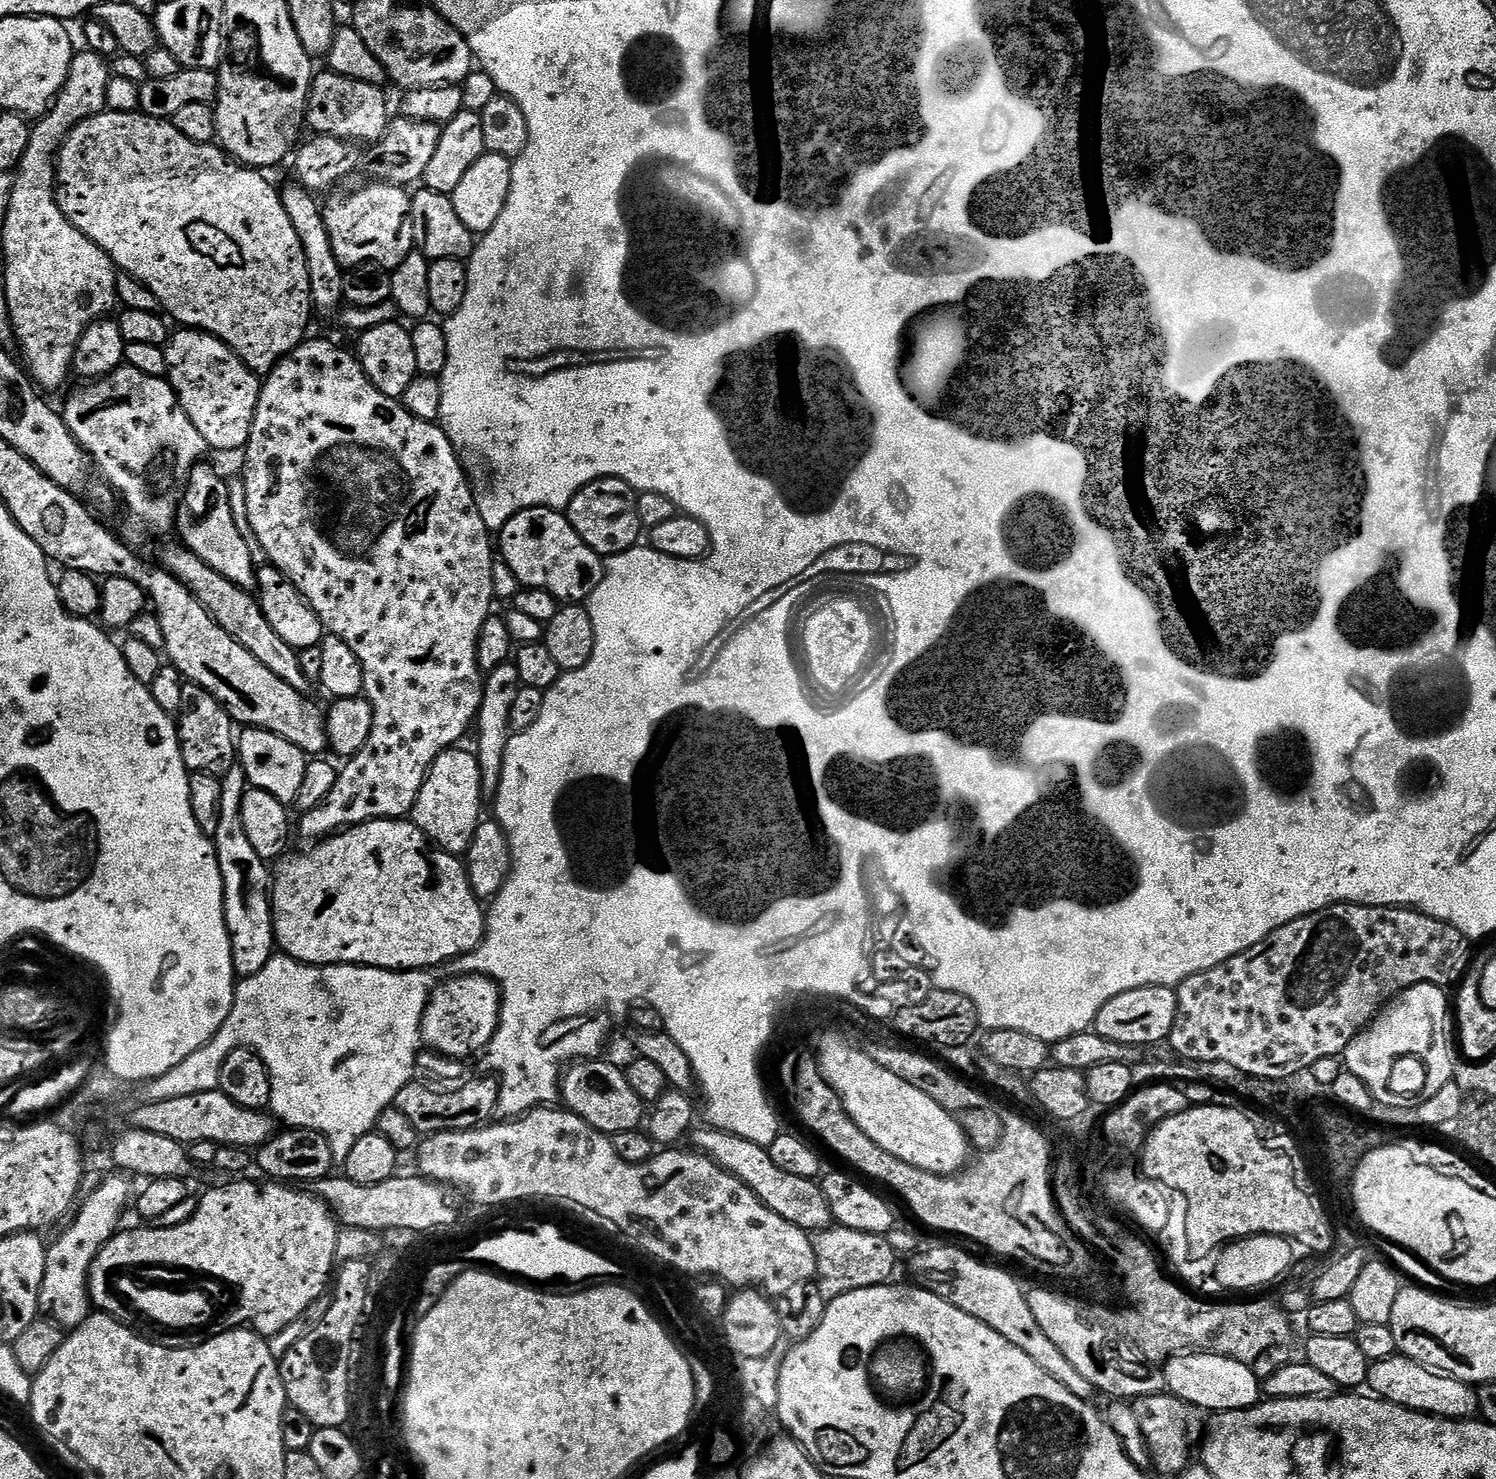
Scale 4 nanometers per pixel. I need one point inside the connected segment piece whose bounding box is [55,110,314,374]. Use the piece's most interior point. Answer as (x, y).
(210, 238)

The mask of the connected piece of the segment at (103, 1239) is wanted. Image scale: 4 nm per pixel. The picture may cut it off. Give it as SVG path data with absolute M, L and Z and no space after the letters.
M127 1175L108 1176L88 1198L79 1205L78 1211L71 1217L72 1225L57 1238L53 1244L47 1245L46 1270L42 1274L42 1290L40 1291L41 1317L53 1320L59 1328L71 1330L82 1326L89 1316L93 1315L94 1305L88 1289L88 1272L94 1266L94 1260L110 1238L121 1231L120 1219L124 1211L129 1211L134 1200L133 1181Z

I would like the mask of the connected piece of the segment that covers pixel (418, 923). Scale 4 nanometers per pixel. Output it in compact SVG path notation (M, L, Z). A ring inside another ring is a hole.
M401 818L399 820L367 820L364 824L355 824L353 828L343 829L319 842L313 843L309 852L300 852L297 856L291 854L285 855L279 861L278 867L275 869L274 879L270 884L270 895L272 898L272 917L274 918L274 934L276 935L276 943L279 951L283 955L300 960L304 964L359 964L366 968L391 968L393 970L436 970L448 963L449 960L458 960L465 956L468 952L472 952L475 948L479 948L484 943L484 926L486 923L486 908L482 901L476 897L474 890L468 881L468 870L465 861L459 856L454 856L450 852L443 852L441 848L433 847L427 836L421 828L417 828L411 819Z

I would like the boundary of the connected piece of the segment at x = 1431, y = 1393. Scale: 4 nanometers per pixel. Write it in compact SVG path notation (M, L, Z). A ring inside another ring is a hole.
M1399 1354L1369 1363L1367 1387L1371 1395L1381 1400L1424 1412L1427 1416L1439 1416L1442 1420L1461 1421L1475 1417L1480 1407L1477 1389L1473 1385L1445 1376Z

